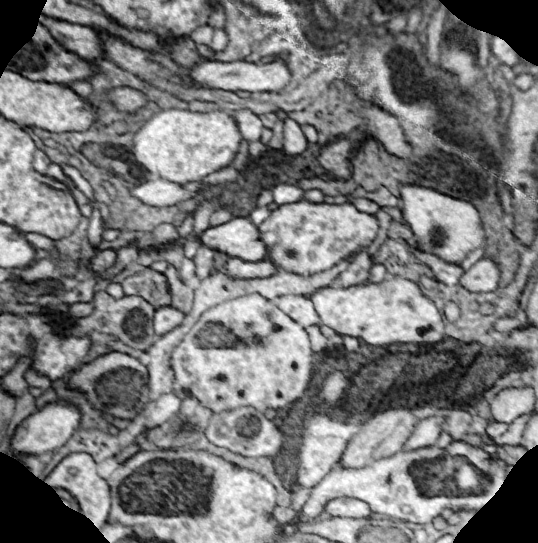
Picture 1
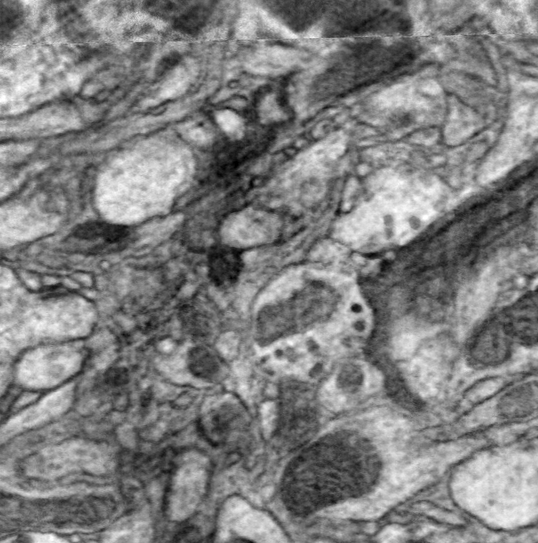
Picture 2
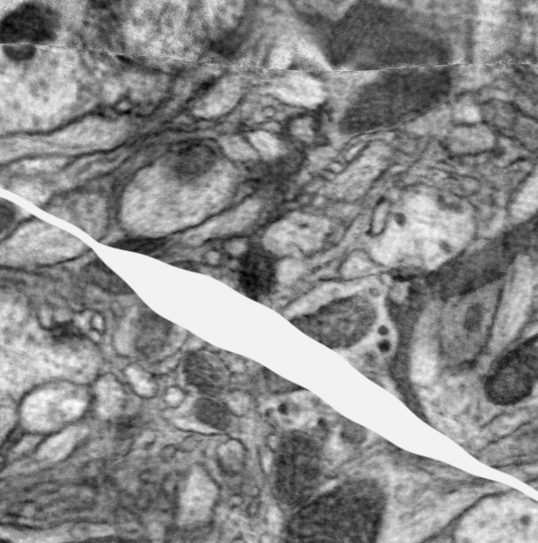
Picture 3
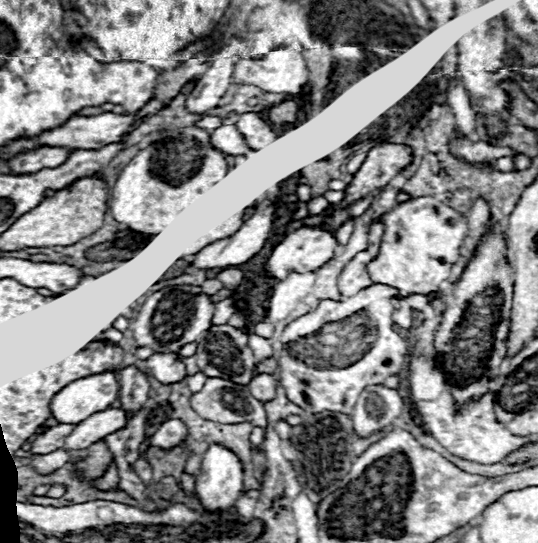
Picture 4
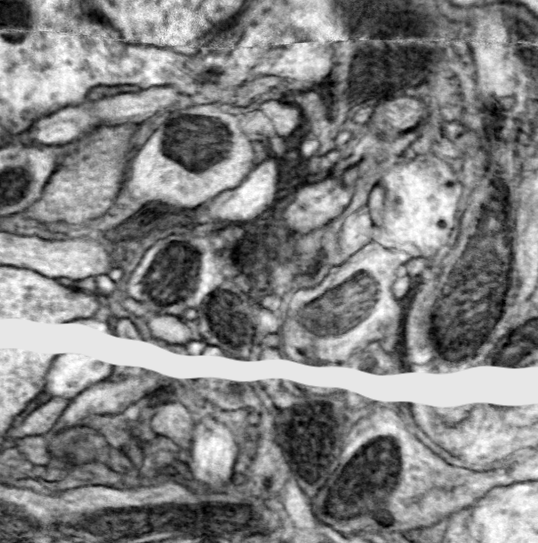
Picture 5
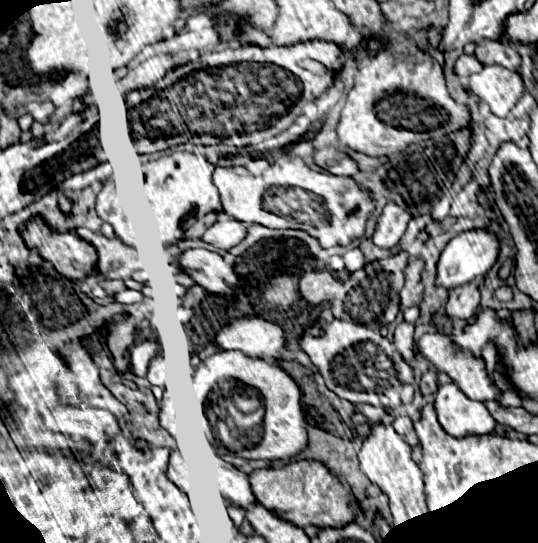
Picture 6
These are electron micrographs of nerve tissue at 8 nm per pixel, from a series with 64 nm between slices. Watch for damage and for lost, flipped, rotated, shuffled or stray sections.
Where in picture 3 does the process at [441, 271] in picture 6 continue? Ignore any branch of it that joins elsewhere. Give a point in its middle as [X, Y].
[195, 500]

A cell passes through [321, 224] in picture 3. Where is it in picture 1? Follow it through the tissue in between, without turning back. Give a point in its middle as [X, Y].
[240, 238]

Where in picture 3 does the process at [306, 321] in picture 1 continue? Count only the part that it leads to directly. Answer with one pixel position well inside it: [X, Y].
[358, 263]

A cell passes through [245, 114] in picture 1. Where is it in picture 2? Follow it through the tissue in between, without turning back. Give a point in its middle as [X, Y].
[194, 133]

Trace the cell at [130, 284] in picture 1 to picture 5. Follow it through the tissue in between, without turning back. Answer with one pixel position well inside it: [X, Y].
[228, 320]

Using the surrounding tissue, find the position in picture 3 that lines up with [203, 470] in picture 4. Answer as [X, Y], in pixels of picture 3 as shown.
[183, 475]

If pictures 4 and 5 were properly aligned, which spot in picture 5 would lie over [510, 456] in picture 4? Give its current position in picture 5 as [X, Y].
[497, 453]

